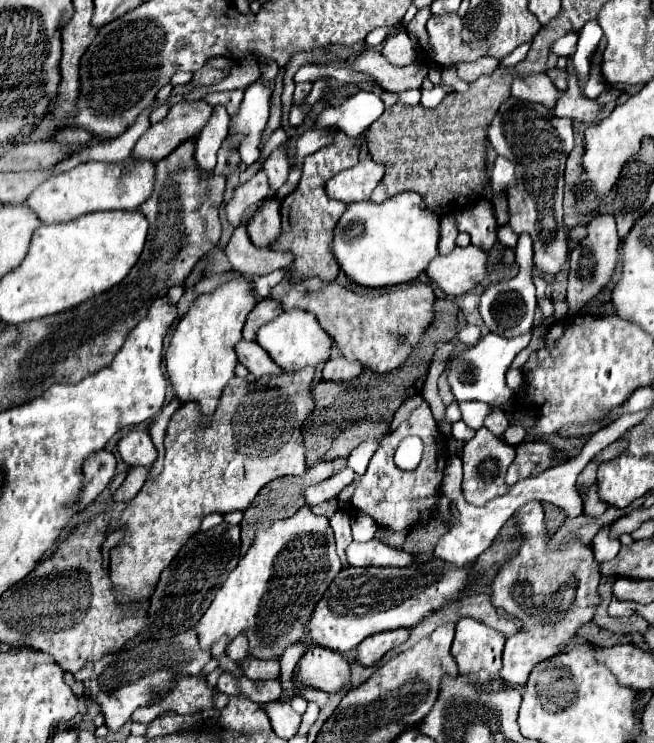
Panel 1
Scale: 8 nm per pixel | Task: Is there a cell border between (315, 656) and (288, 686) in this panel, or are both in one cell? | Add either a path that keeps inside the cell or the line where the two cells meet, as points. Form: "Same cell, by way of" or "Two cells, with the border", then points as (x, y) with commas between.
Two cells, with the border (298, 686), (297, 683), (294, 681), (295, 668), (297, 668), (297, 664), (299, 663), (301, 656), (303, 656), (303, 654), (308, 650), (308, 647)

